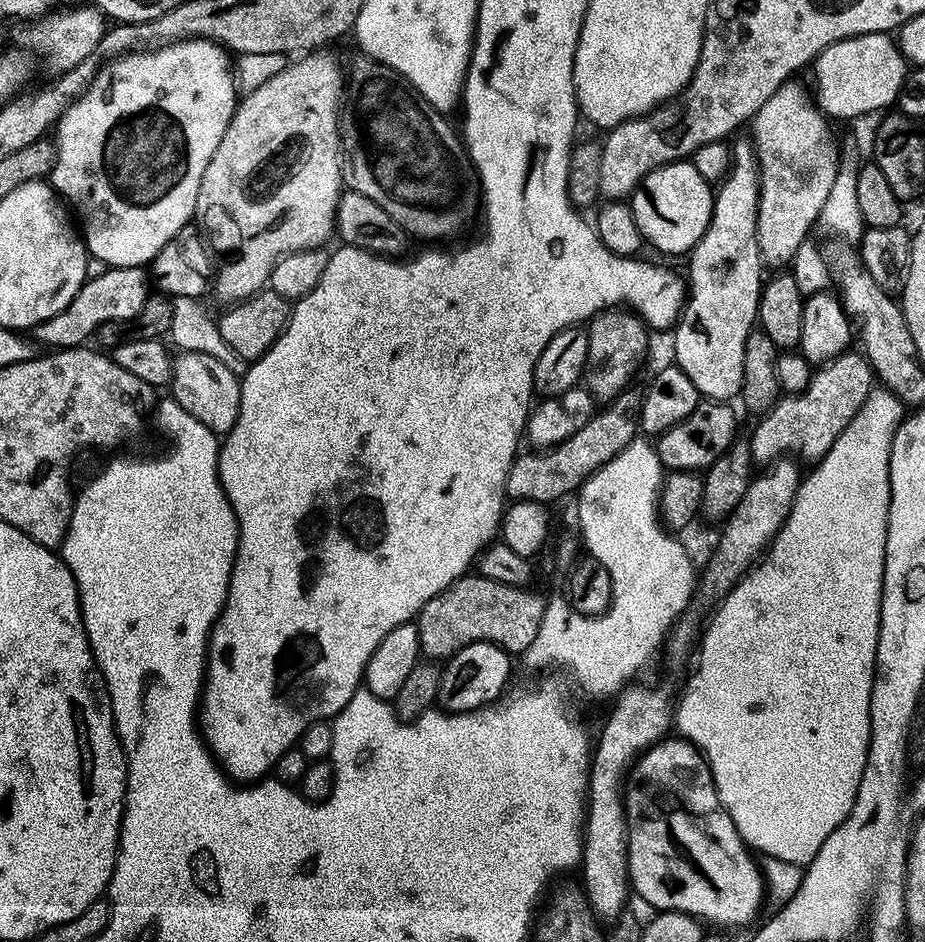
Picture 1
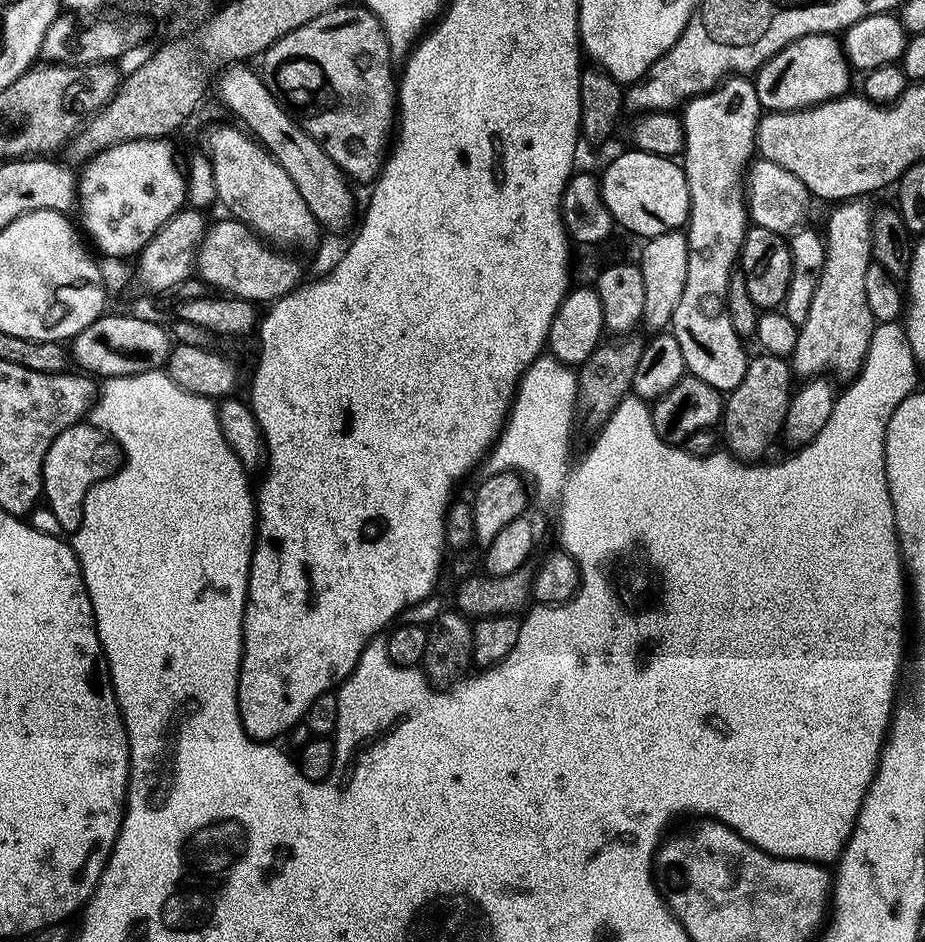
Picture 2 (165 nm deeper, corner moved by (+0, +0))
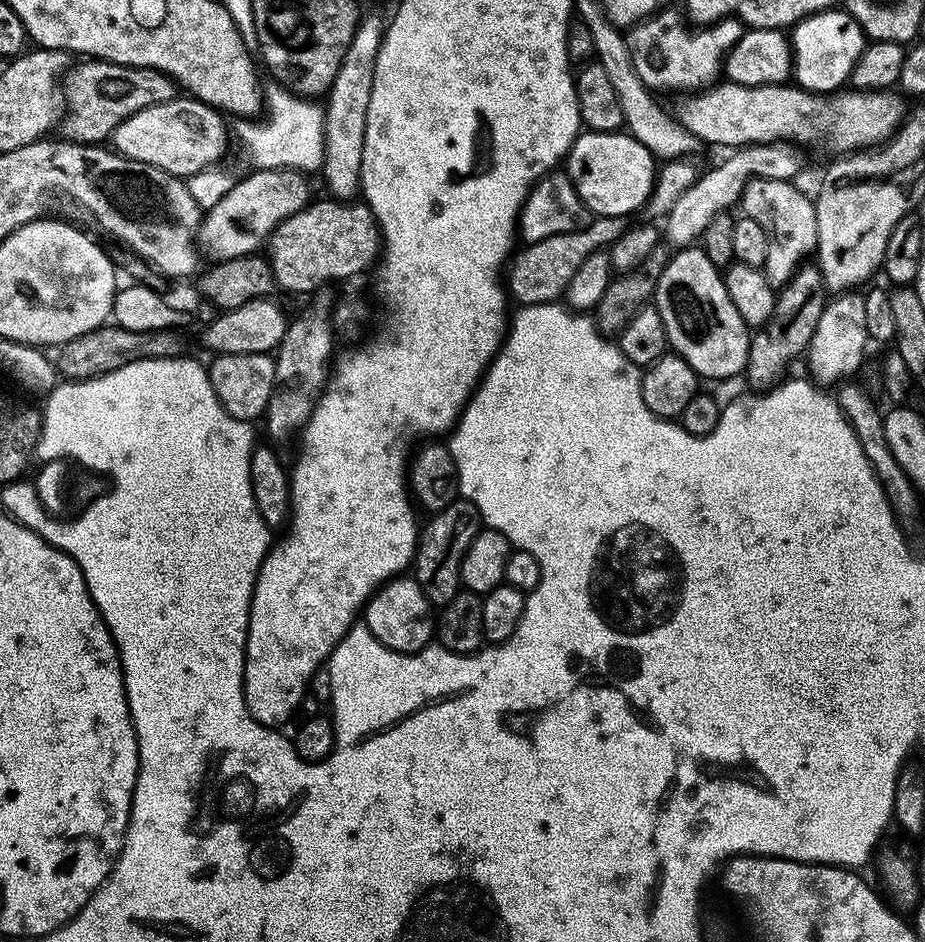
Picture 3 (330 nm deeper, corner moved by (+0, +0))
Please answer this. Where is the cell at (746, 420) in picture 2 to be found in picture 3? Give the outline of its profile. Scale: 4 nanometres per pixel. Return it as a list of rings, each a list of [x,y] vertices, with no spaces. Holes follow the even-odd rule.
[[[808,262],[797,268],[792,279],[779,289],[774,306],[774,314],[768,323],[759,329],[760,332],[748,341],[748,376],[749,389],[767,390],[775,388],[785,379],[784,371],[791,360],[796,360],[808,351],[810,338],[814,338],[814,326],[818,326],[818,318],[822,318],[822,310],[826,303],[826,289],[819,267]]]

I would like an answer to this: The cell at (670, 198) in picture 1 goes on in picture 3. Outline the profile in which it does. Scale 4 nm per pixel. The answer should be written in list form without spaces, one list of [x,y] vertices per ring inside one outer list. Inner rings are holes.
[[[581,131],[572,144],[571,150],[566,157],[566,173],[572,180],[573,188],[579,194],[582,202],[592,214],[599,216],[631,217],[631,212],[638,213],[648,203],[656,186],[658,164],[650,150],[642,146],[627,131],[593,132]]]

